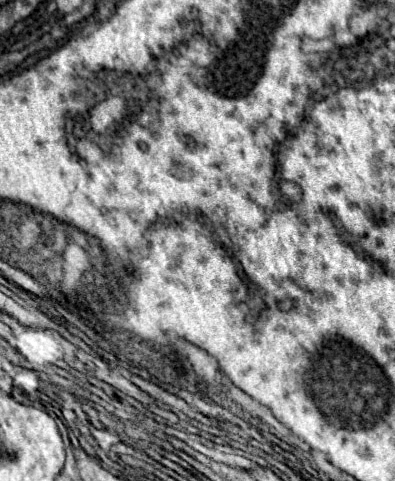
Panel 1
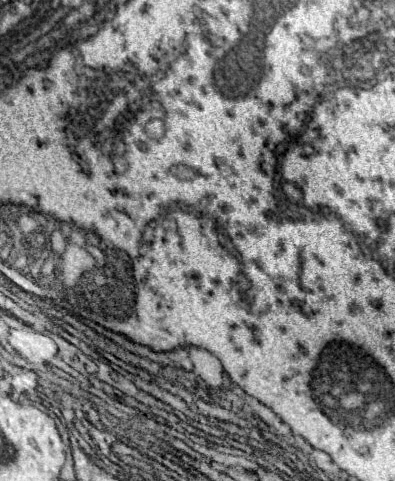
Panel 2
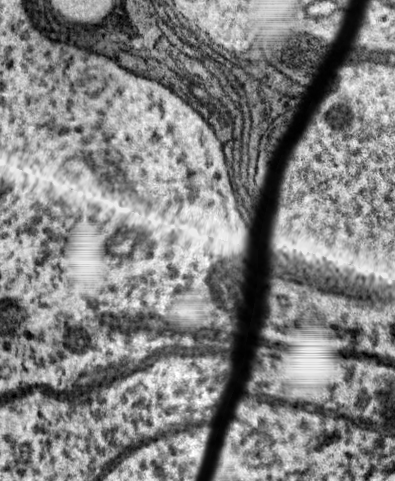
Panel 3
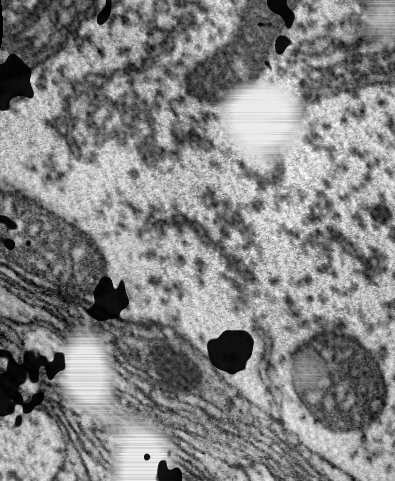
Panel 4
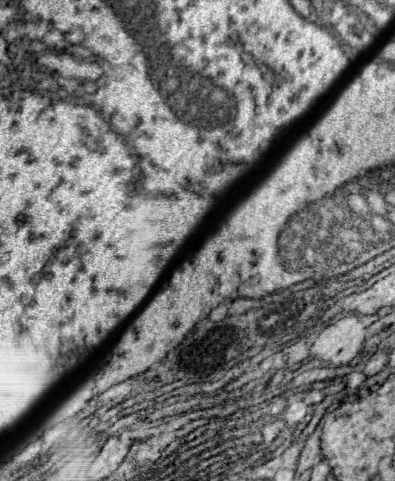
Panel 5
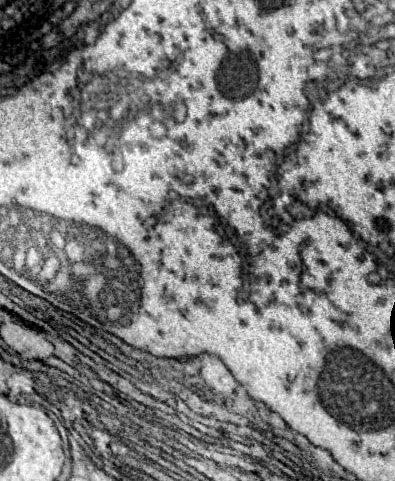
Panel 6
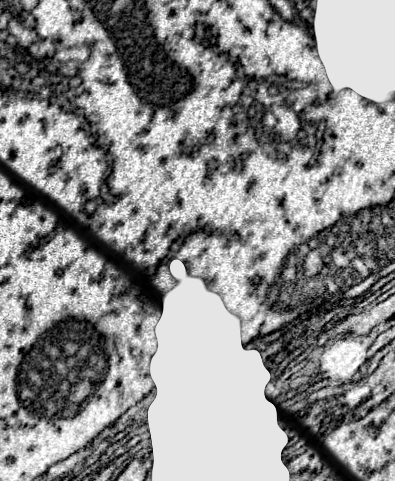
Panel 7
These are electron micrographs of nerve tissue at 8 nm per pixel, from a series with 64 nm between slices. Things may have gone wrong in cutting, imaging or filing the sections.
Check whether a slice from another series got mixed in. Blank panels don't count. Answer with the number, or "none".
3

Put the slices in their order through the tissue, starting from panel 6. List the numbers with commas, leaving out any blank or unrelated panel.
6, 2, 1, 7, 4, 5

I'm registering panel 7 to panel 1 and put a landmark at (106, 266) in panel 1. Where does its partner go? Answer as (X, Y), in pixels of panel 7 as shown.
(281, 274)

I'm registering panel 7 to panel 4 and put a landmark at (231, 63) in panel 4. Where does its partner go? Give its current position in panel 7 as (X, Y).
(159, 68)

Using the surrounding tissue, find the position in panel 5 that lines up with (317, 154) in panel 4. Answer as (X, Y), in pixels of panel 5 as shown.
(90, 167)

